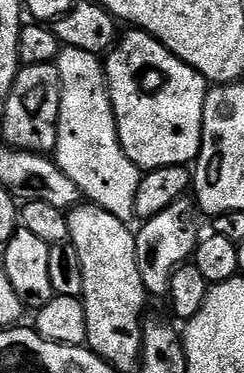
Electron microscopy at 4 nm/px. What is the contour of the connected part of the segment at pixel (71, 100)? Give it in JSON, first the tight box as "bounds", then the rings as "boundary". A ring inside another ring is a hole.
{"bounds":[54,46,141,224],"boundary":[[[60,46],[54,65],[61,77],[61,113],[57,121],[54,162],[59,164],[65,177],[77,184],[86,202],[105,209],[105,213],[113,213],[117,221],[134,224],[141,168],[129,161],[119,140],[104,60],[85,53],[85,49]]]}

